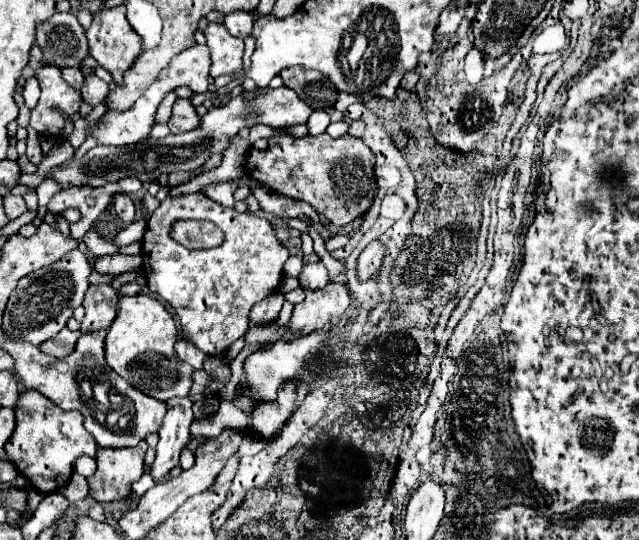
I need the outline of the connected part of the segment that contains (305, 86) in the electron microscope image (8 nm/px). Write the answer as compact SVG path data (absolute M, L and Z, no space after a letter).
M304 66L286 68L280 72L280 78L284 80L284 86L292 88L312 110L332 108L338 98L338 92L324 74Z

